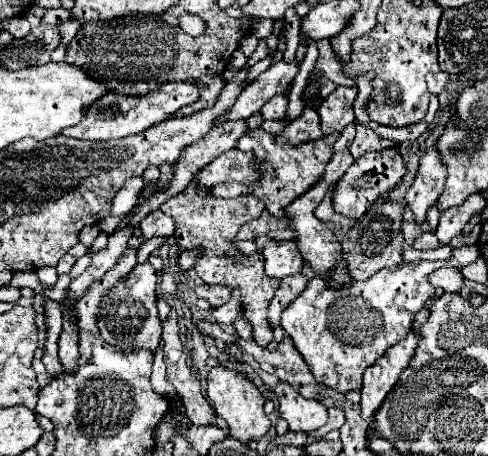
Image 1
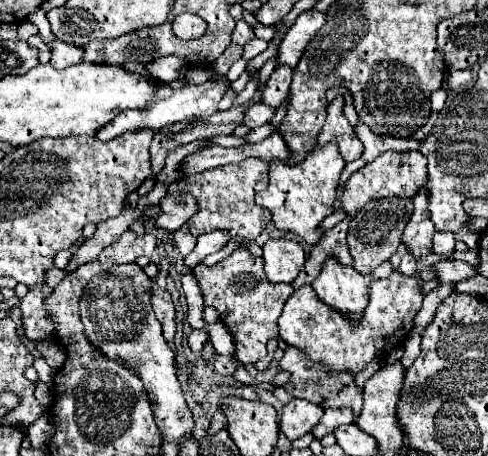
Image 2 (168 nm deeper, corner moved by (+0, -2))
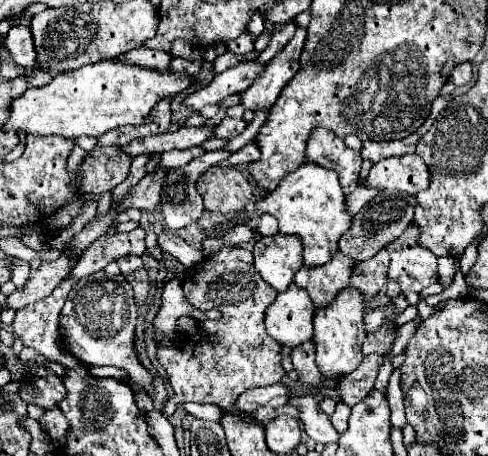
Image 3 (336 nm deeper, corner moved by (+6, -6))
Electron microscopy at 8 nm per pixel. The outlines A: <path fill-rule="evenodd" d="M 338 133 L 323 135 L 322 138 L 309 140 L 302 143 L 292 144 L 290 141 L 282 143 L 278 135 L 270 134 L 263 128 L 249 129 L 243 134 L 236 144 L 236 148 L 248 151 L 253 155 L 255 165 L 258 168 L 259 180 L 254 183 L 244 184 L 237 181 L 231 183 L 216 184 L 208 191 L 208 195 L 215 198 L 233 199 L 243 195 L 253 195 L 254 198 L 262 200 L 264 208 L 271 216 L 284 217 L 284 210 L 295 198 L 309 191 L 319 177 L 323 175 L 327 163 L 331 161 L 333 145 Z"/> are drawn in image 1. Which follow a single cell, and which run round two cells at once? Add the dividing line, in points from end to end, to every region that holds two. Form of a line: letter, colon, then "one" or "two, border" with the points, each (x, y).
A: one

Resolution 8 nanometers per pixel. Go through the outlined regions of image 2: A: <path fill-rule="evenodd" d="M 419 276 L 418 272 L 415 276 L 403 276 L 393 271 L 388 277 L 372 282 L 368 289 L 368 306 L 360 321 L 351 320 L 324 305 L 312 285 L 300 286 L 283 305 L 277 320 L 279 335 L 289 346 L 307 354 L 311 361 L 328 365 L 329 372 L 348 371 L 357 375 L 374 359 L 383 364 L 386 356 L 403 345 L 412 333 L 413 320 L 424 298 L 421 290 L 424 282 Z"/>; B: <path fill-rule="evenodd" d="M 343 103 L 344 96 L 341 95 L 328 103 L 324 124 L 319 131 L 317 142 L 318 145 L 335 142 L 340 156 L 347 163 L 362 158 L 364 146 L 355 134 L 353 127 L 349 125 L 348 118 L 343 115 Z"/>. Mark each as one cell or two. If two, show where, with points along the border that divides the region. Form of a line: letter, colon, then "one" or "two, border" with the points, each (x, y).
A: one
B: one

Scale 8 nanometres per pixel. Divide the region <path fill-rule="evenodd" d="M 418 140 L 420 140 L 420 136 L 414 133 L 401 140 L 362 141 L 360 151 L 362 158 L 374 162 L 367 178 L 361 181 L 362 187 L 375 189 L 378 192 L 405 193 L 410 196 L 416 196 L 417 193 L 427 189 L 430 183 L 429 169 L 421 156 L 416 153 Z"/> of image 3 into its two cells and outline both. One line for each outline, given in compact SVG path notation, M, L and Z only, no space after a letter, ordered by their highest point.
M416 133L409 135L408 138L391 141L362 141L360 154L364 160L371 160L377 163L390 156L401 156L403 154L416 153L416 144L420 136Z
M417 153L390 156L374 163L372 167L361 185L378 192L416 196L430 183L429 169Z

